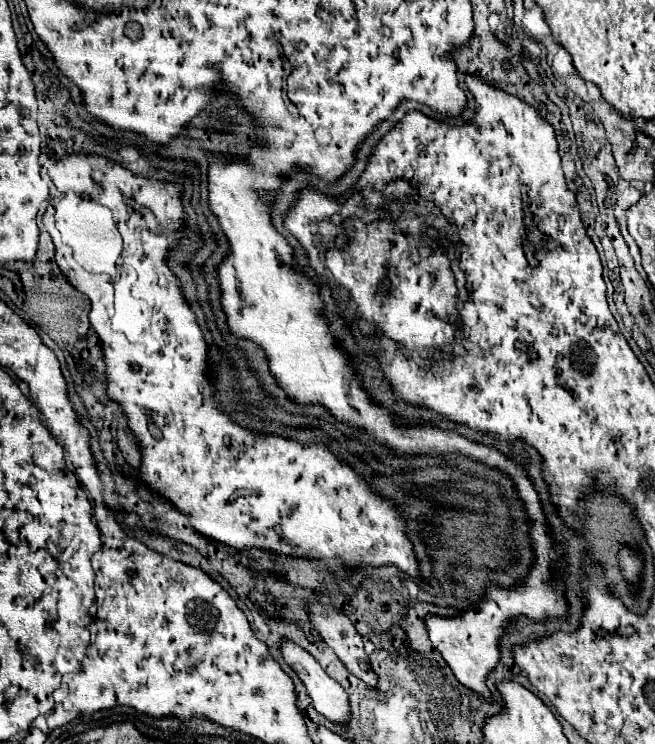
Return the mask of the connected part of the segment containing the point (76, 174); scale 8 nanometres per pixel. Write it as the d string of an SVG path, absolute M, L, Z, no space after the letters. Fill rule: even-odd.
M88 154L66 156L64 160L52 164L52 168L50 168L48 174L50 174L50 178L52 178L52 182L54 182L56 190L58 190L58 196L54 196L54 200L52 200L52 206L54 206L54 228L45 229L50 234L54 246L56 246L56 262L60 266L60 270L64 272L64 276L70 280L72 286L76 286L82 294L86 294L90 298L90 304L92 304L90 324L92 324L94 332L98 334L98 338L102 342L104 358L106 358L106 364L108 364L108 372L106 372L108 374L108 396L114 398L114 400L118 400L122 404L122 408L124 408L124 412L128 416L130 428L140 438L142 456L144 456L144 462L140 466L140 478L144 482L148 482L164 498L168 498L174 506L178 506L182 512L192 514L192 528L196 528L198 532L202 532L202 534L206 534L206 536L210 536L210 538L214 538L218 542L230 544L236 550L268 548L268 550L274 550L274 552L286 554L286 556L308 556L308 558L318 558L318 560L330 560L330 558L338 556L348 566L362 566L362 564L384 566L384 564L394 564L400 570L404 570L404 572L408 572L412 576L418 576L418 566L416 566L416 558L414 558L414 552L412 552L412 544L404 536L404 526L396 518L396 512L394 512L392 504L386 502L386 500L382 500L382 498L378 498L378 496L374 496L374 492L352 472L352 468L346 466L346 464L342 464L326 446L302 444L302 442L280 438L280 436L254 436L248 430L244 430L240 426L234 426L218 410L218 404L214 400L212 388L210 388L210 384L206 380L206 341L199 325L196 324L194 314L190 312L190 308L188 308L188 304L186 304L186 300L182 296L180 282L174 278L174 274L164 264L169 244L168 238L162 234L162 230L185 227L186 216L184 216L184 210L182 204L180 204L180 186L158 182L154 178L136 176L130 170L126 170L126 168L114 164L114 162L110 162L110 160L102 158L102 156L92 156L92 154L90 156ZM150 422L158 426L158 430L162 432L162 438L154 438L150 434L150 428L148 428Z

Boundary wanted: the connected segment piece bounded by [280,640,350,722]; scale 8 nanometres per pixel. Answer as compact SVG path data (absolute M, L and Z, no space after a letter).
M282 640L280 652L286 664L304 682L314 708L332 722L348 720L350 714L348 696L342 692L340 684L336 684L336 680L332 680L322 670L322 666L302 646L294 644L292 640Z

